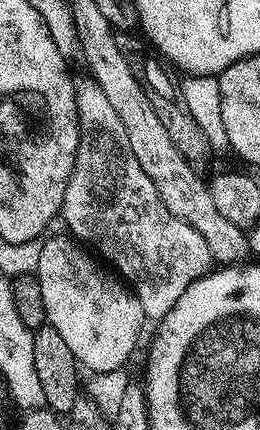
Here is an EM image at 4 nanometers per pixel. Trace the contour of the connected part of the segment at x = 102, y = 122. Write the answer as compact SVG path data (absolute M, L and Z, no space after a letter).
M90 79L76 80L75 103L79 116L77 159L73 163L69 187L65 187L61 221L71 228L68 229L70 236L94 250L104 262L112 261L115 264L114 272L133 290L143 308L144 318L161 319L171 310L173 303L185 295L194 281L212 272L211 252L198 231L189 227L189 223L177 219L165 207L165 203L161 203L161 195L157 195L153 179L141 171L141 163L137 163L137 155L133 155L133 147L129 147L129 135L125 135L121 115L113 111L99 84Z

